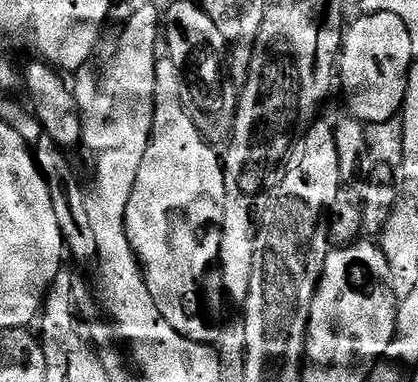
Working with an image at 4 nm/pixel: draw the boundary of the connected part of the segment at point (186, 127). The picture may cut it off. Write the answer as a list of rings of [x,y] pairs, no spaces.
[[[161,57],[156,63],[152,138],[146,156],[142,156],[130,204],[126,204],[124,227],[144,272],[146,288],[150,288],[166,324],[191,342],[212,344],[219,339],[220,313],[226,303],[219,268],[226,180],[217,147],[194,128],[194,120],[180,102],[180,87],[178,68],[171,58]]]

